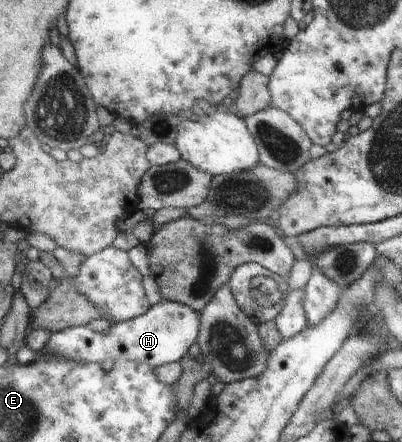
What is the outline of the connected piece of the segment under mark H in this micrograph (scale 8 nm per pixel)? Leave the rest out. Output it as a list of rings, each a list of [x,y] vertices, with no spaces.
[[[164,300],[149,308],[143,316],[114,322],[103,334],[90,330],[86,325],[54,332],[44,344],[42,352],[49,357],[64,357],[67,360],[86,363],[101,364],[107,358],[114,362],[125,359],[148,364],[154,368],[165,363],[179,362],[195,344],[198,334],[199,313],[171,300]]]

